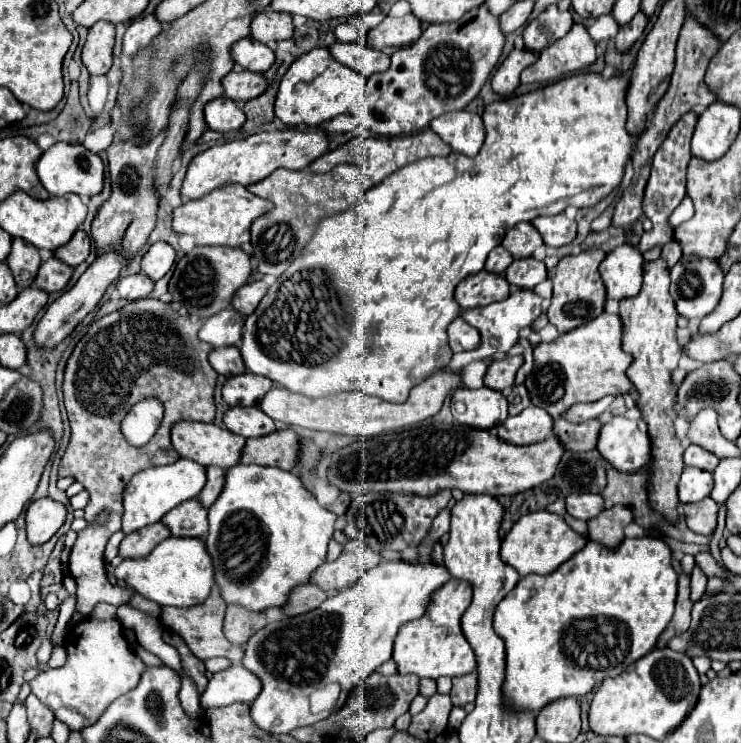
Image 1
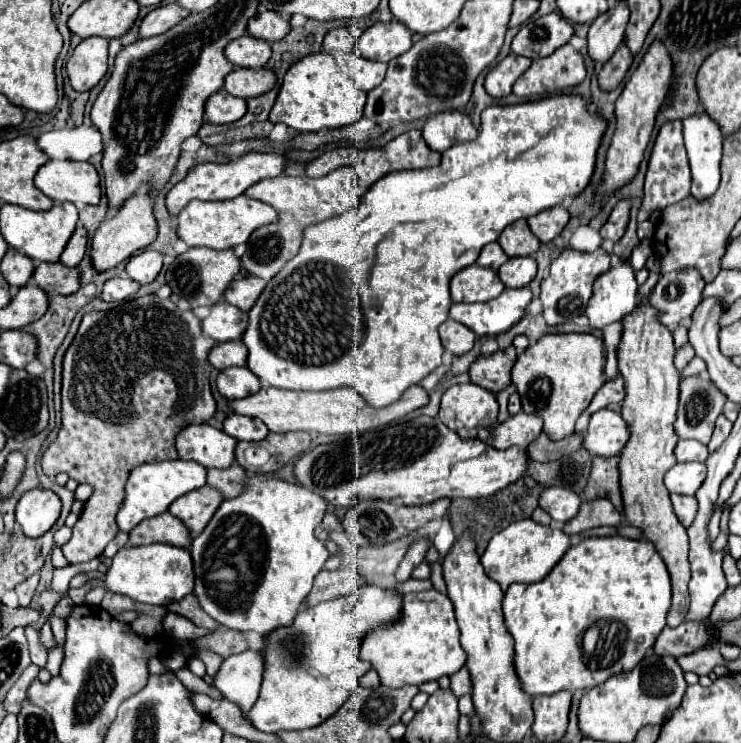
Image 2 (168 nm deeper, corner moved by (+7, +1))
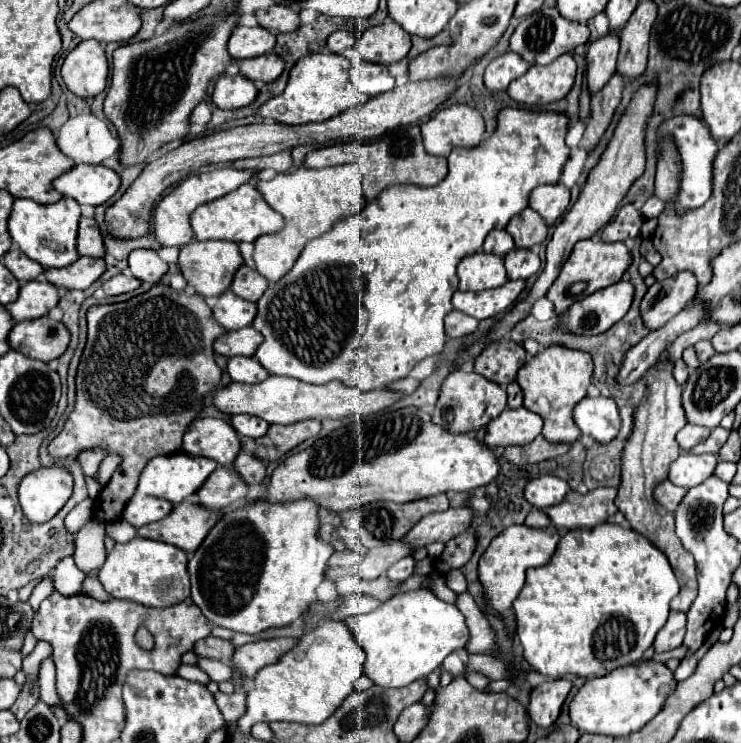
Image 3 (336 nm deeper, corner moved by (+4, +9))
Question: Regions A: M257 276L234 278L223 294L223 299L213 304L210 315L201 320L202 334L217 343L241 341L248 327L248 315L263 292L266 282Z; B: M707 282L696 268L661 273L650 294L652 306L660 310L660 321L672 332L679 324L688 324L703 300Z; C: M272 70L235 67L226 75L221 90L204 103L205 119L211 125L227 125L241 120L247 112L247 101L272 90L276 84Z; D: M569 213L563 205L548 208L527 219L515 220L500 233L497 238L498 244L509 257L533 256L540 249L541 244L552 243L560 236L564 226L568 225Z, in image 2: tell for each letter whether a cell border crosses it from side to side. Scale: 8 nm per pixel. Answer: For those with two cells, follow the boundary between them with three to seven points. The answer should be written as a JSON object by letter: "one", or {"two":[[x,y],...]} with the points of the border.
{"A":{"two":[[223,300],[235,305],[246,313]]},"B":"one","C":{"two":[[222,87],[234,95],[246,101]]},"D":{"two":[[527,219],[526,223],[529,230],[541,243]]}}

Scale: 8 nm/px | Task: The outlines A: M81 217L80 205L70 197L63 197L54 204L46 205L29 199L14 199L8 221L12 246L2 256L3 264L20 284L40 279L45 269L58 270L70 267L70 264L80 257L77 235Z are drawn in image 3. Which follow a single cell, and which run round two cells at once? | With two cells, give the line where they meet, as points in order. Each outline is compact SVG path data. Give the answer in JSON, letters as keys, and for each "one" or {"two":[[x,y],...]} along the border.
{"A":{"two":[[12,243],[28,257],[44,269]]}}

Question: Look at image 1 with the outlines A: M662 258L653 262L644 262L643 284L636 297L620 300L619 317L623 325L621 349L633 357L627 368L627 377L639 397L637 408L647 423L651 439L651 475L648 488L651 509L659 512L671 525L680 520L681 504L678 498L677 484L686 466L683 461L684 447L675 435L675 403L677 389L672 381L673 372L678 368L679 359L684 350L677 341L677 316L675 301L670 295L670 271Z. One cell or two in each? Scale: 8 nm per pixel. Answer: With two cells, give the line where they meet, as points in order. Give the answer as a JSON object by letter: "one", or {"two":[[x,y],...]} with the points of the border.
{"A":"one"}

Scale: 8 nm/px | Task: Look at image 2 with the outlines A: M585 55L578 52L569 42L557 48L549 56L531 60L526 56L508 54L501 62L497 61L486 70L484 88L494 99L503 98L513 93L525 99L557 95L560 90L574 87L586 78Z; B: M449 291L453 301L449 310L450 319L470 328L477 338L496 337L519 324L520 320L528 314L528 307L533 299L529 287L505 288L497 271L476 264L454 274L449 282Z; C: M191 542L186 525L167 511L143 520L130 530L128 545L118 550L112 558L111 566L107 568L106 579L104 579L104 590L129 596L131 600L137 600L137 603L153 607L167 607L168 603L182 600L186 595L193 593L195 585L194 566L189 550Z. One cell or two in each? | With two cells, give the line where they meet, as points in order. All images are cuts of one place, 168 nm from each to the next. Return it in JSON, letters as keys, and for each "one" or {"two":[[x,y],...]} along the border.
{"A":{"two":[[532,61],[515,80],[511,89],[512,92]]},"B":{"two":[[505,289],[487,301],[453,303]]},"C":{"two":[[128,545],[135,546],[159,541],[188,548]]}}

